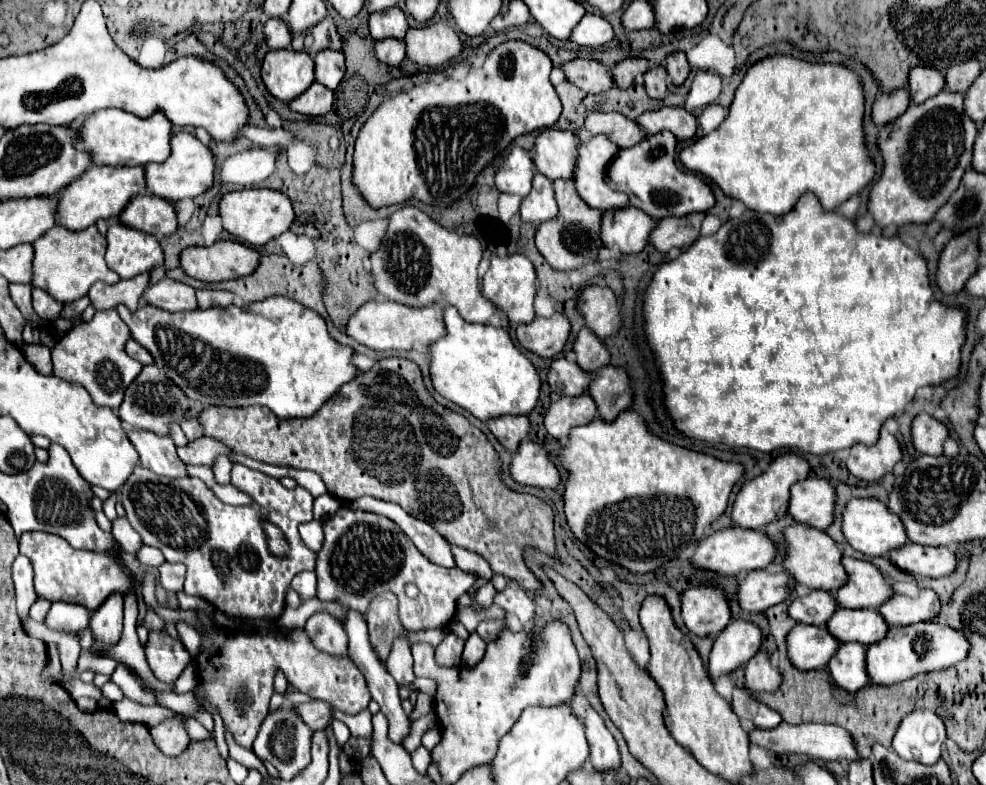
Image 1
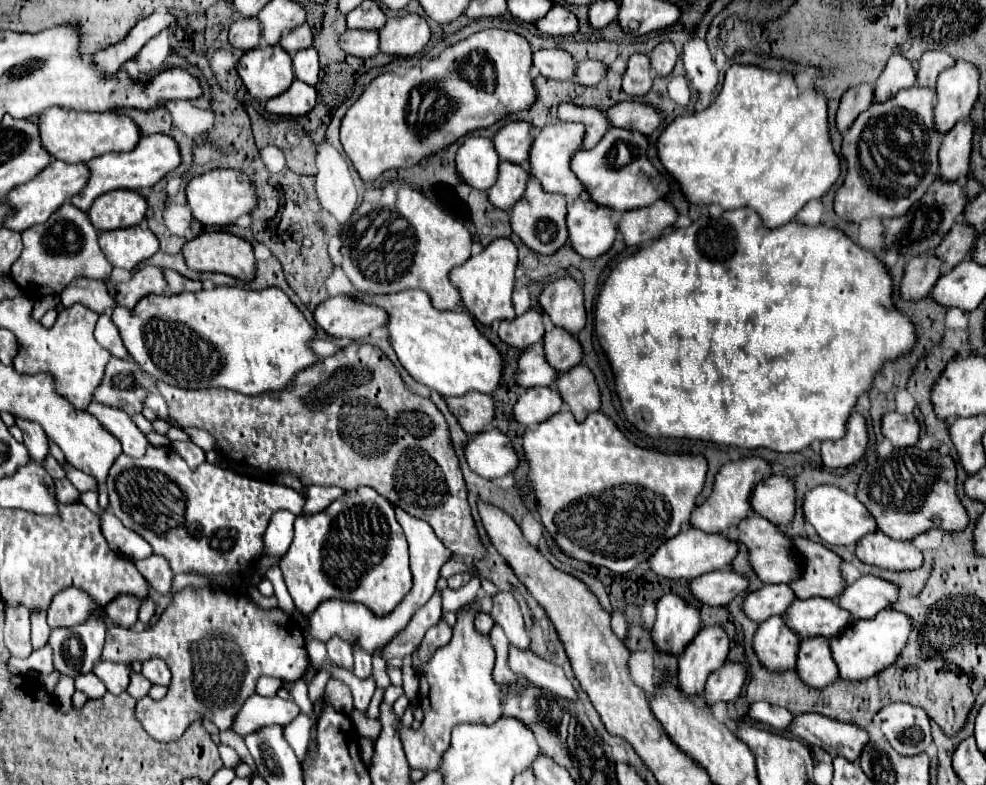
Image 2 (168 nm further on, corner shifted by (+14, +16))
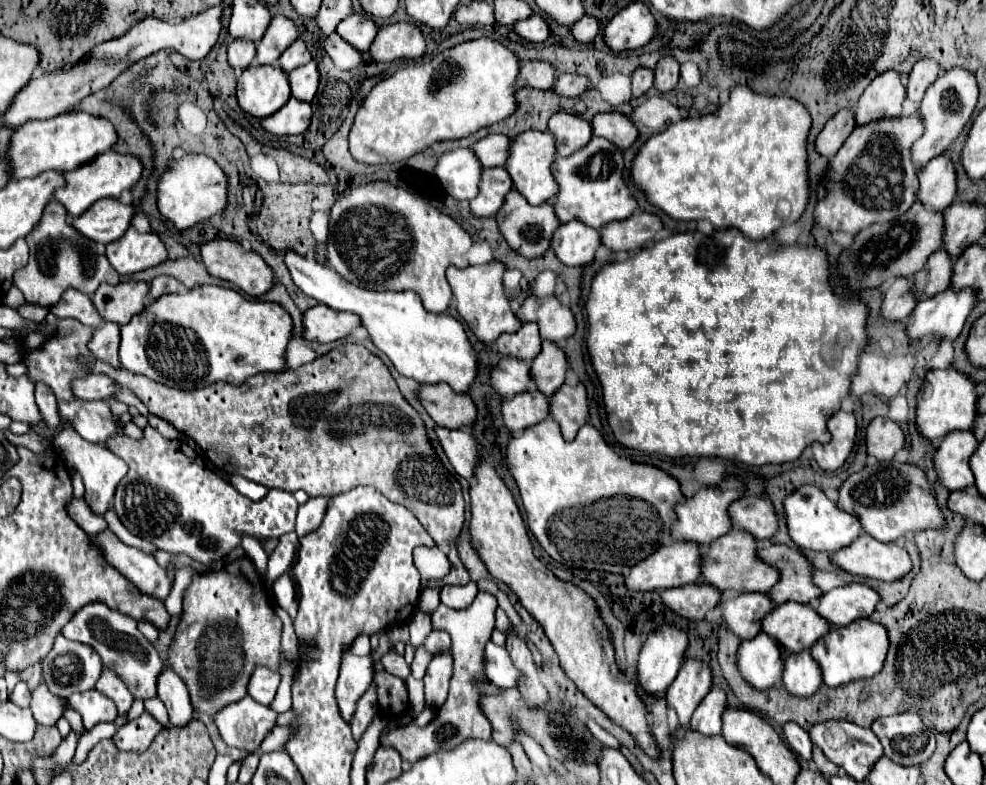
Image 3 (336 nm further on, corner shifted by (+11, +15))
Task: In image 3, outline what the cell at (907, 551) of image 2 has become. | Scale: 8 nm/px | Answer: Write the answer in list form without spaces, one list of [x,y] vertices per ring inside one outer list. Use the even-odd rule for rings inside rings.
[[[861,533],[853,545],[835,553],[833,561],[849,573],[883,581],[897,581],[913,567],[911,557],[903,547],[897,543],[881,543],[867,533]]]

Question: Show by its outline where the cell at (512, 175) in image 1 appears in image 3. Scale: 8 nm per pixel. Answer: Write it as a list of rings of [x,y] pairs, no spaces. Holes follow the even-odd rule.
[[[471,149],[449,151],[439,159],[435,167],[435,177],[455,199],[475,199],[479,193],[481,175],[483,165]]]

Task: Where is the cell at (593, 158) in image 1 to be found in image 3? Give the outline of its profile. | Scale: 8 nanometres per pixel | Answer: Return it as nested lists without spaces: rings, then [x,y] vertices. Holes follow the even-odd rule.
[[[525,131],[513,139],[505,169],[513,177],[515,189],[529,199],[531,205],[541,205],[559,193],[557,179],[553,175],[553,161],[557,157],[557,141],[549,131]]]

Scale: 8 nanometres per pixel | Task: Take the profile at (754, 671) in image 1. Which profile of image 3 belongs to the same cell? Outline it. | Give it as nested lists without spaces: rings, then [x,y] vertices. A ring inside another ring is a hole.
[[[713,687],[699,707],[695,709],[689,727],[703,735],[719,735],[721,733],[721,715],[727,709],[727,695],[723,689]]]

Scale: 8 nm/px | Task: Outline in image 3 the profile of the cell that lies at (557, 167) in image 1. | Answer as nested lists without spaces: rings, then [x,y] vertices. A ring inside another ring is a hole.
[[[489,135],[471,145],[483,167],[503,167],[509,159],[509,147],[511,139],[507,135]]]

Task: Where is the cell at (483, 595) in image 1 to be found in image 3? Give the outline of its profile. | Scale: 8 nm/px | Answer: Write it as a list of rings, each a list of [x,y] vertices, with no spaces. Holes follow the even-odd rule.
[[[467,583],[466,585],[445,585],[441,591],[441,603],[453,607],[453,609],[463,609],[467,607],[475,593],[477,593],[477,583]]]

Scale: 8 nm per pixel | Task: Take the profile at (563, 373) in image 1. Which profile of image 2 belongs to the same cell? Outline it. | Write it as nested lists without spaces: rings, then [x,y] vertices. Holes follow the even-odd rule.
[[[532,348],[526,350],[518,358],[516,368],[516,384],[522,388],[534,388],[534,386],[550,386],[552,380],[558,376],[558,372],[546,362],[542,354],[536,354]]]

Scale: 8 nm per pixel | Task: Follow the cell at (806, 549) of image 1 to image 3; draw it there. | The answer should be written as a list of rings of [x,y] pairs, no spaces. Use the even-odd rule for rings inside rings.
[[[733,527],[727,535],[719,537],[717,541],[711,543],[711,549],[703,557],[703,579],[705,583],[721,589],[721,591],[735,591],[735,593],[745,593],[745,591],[759,591],[767,593],[779,579],[781,573],[775,565],[765,563],[759,553],[759,539],[753,537],[749,531]]]

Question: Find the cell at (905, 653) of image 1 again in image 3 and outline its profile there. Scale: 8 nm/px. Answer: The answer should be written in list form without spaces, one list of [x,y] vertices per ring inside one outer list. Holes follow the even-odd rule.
[[[873,619],[853,621],[847,627],[833,627],[825,637],[821,637],[811,647],[813,657],[817,659],[817,663],[823,669],[825,685],[829,685],[829,687],[847,685],[851,681],[869,679],[869,677],[877,675],[885,665],[887,651],[889,651],[889,633],[881,623],[877,623]]]

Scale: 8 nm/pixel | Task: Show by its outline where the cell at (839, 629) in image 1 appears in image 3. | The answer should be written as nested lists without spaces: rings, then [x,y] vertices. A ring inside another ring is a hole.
[[[783,603],[763,619],[763,631],[775,637],[789,651],[803,651],[829,633],[831,625],[811,605]]]

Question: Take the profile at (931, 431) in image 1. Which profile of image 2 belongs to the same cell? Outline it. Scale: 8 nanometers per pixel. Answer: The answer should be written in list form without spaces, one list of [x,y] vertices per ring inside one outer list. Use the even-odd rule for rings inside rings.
[[[888,412],[882,416],[882,434],[894,448],[908,448],[916,444],[920,424],[912,414],[902,416],[898,412]]]

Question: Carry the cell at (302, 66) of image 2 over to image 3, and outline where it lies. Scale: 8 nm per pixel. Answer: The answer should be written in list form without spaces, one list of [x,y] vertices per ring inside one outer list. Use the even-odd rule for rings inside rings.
[[[309,61],[295,71],[289,73],[289,83],[291,83],[291,95],[303,101],[311,101],[317,93],[319,87],[319,71],[315,61]]]

